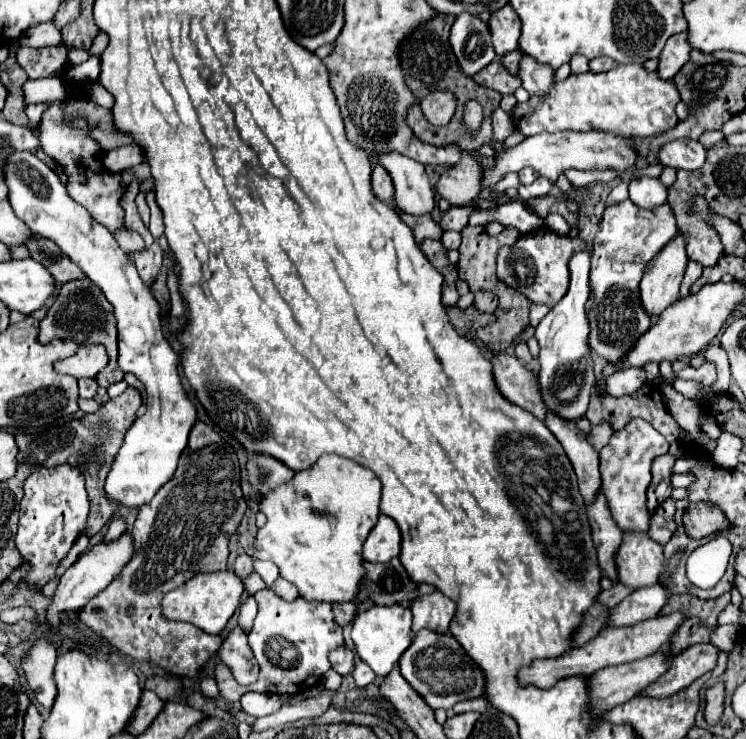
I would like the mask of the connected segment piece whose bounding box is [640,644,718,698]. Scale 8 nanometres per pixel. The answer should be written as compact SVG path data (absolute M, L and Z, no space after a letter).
M694 644L672 658L668 674L660 682L652 682L648 690L642 690L640 696L646 698L666 698L684 688L688 688L696 678L704 676L716 666L718 648L712 644Z

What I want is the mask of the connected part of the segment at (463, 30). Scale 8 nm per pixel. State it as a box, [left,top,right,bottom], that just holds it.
[450,12,496,76]

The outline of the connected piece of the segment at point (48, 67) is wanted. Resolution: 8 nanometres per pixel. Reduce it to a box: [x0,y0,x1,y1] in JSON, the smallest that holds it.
[14,46,68,78]

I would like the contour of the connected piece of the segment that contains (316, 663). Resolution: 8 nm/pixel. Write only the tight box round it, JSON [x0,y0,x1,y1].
[214,590,344,702]

